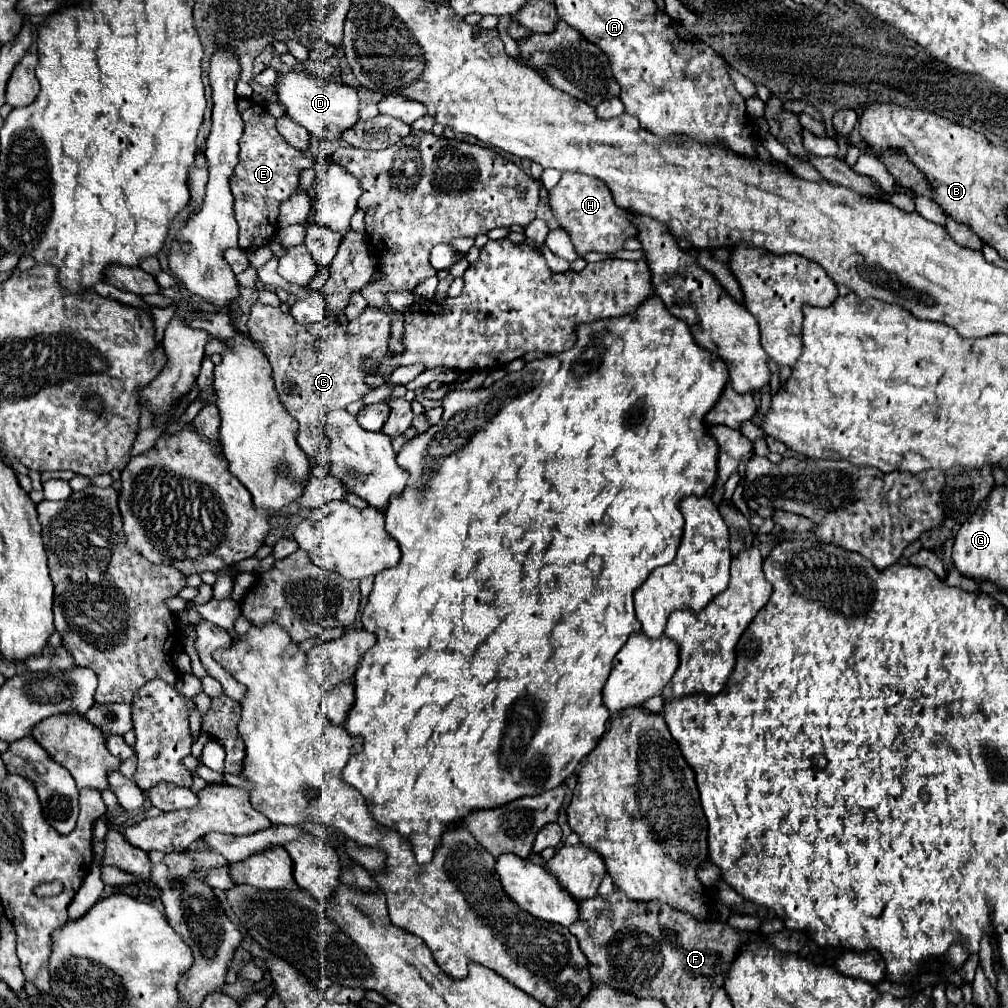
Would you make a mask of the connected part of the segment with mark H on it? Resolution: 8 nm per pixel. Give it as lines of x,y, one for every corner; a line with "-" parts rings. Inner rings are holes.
571,172
563,174
557,186
549,190
549,206
559,226
571,236
579,256
585,256
589,252
615,254
623,248
625,240
637,238
639,234
639,228
633,224
635,216
615,206
611,192
603,182
599,182
599,178

